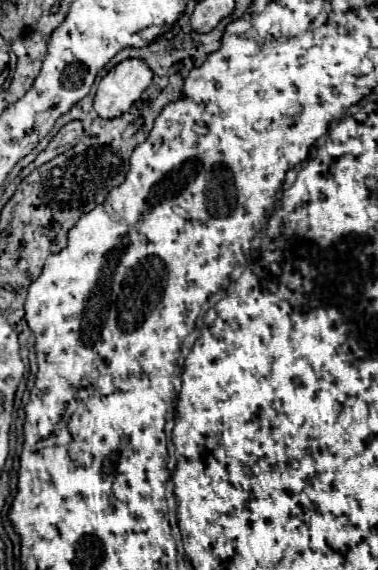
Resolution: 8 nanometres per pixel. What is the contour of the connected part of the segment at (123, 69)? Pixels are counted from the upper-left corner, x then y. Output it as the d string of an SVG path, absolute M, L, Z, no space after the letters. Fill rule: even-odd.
M141 59L115 65L99 83L93 107L101 119L121 117L149 87L153 73Z

